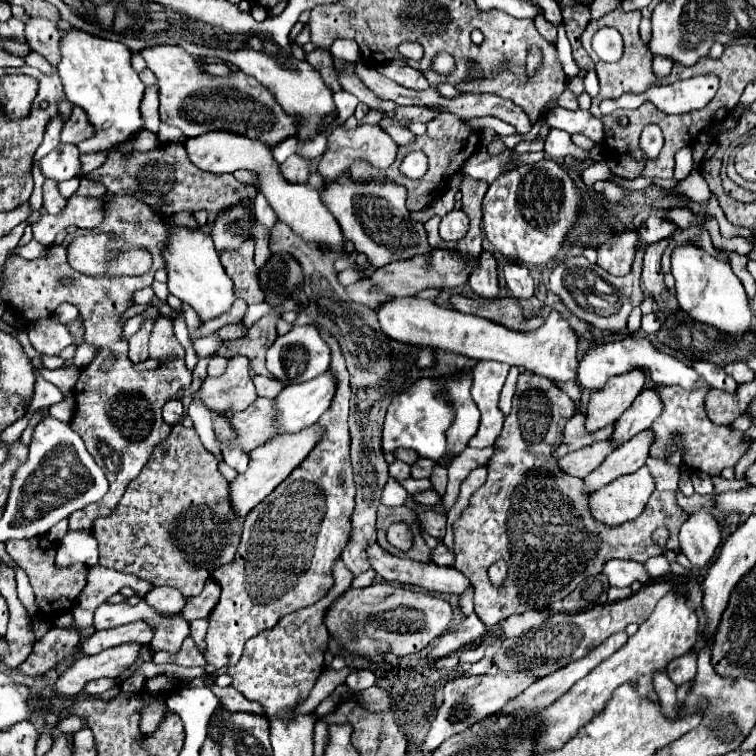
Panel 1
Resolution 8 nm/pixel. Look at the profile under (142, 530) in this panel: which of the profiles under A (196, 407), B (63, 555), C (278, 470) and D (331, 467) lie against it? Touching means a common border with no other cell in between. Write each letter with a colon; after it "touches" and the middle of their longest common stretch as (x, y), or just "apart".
A: touches (204, 446)
B: touches (97, 544)
C: touches (231, 503)
D: touches (234, 552)

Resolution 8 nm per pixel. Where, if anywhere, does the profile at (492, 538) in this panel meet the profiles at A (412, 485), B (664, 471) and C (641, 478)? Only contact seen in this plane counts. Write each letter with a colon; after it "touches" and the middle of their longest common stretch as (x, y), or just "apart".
A: apart
B: touches (665, 490)
C: touches (621, 523)

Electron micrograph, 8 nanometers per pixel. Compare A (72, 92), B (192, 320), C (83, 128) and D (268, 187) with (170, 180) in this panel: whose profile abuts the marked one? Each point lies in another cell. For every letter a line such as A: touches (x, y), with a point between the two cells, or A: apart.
A: touches (120, 153)
B: apart
C: apart
D: touches (198, 167)

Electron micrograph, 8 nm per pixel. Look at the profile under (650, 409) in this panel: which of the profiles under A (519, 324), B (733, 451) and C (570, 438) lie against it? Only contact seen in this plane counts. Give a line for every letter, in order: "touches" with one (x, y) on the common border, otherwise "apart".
A: apart
B: touches (661, 409)
C: touches (611, 433)

